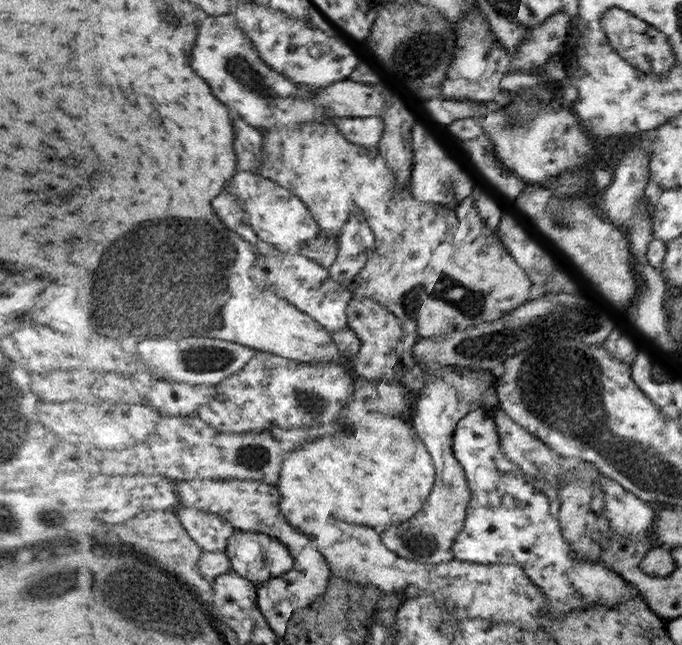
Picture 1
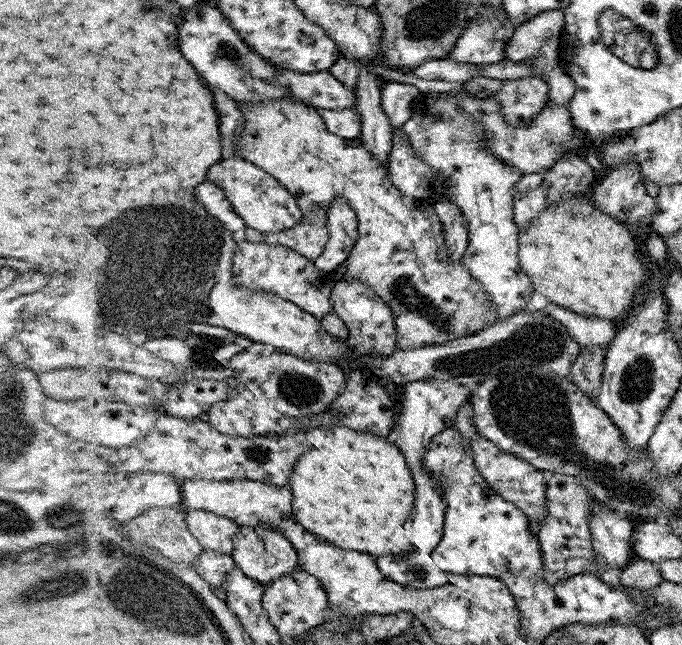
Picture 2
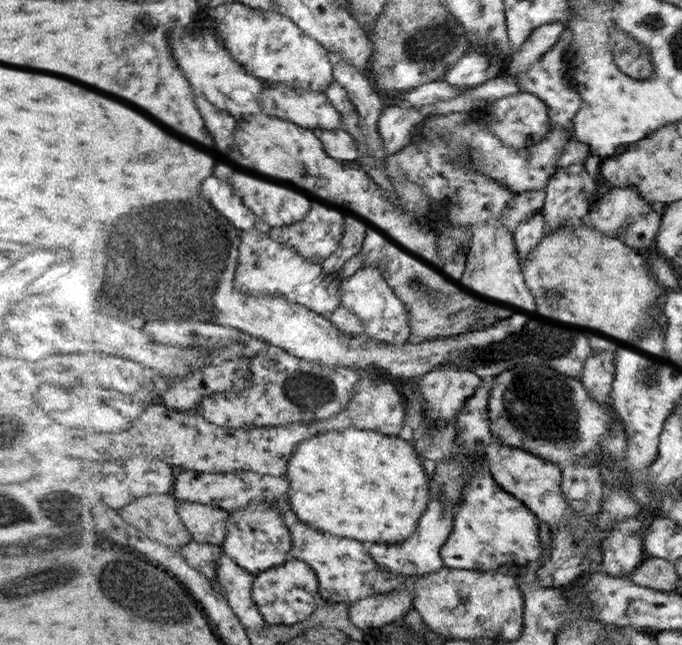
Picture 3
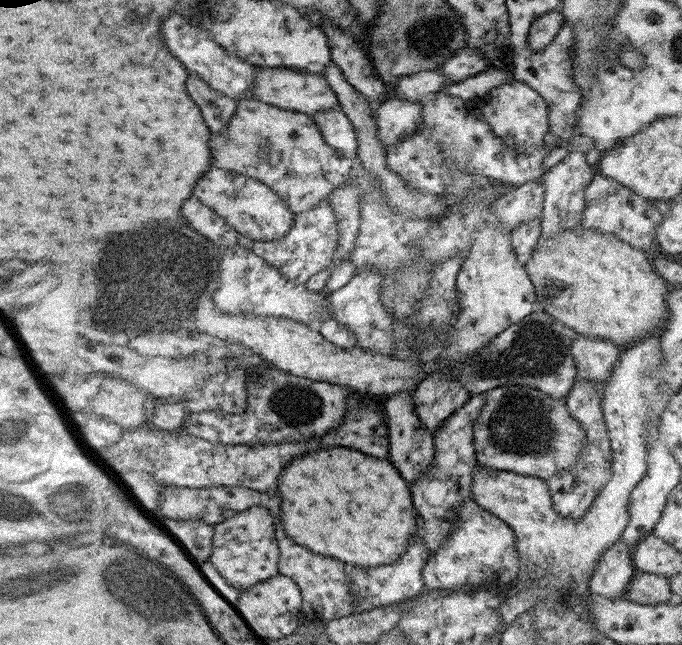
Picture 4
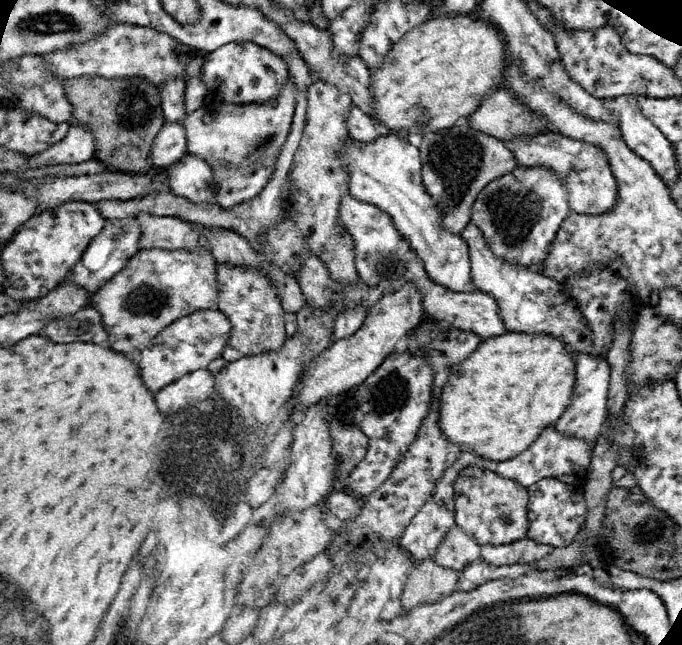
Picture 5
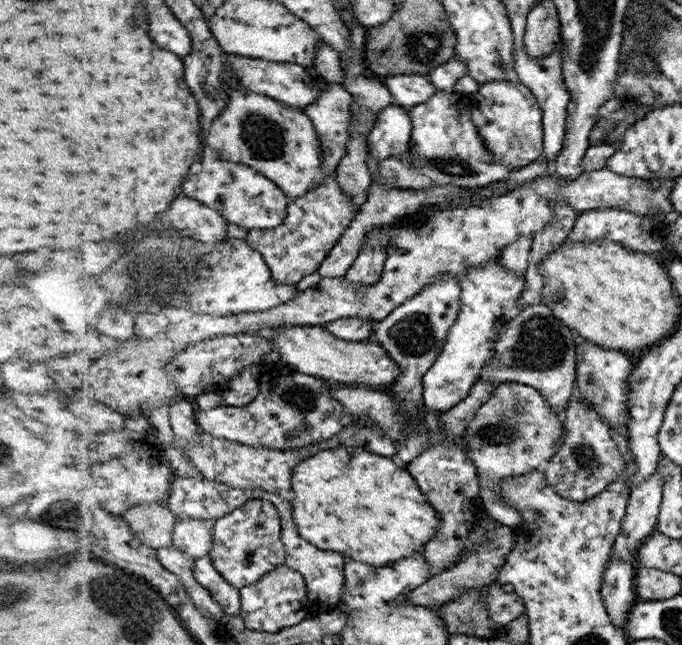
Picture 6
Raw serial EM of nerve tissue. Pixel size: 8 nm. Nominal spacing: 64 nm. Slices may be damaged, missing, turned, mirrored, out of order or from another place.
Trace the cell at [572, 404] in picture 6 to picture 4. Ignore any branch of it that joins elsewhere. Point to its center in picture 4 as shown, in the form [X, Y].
[572, 491]

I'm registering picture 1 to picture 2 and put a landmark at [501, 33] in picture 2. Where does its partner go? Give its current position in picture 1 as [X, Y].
[488, 70]

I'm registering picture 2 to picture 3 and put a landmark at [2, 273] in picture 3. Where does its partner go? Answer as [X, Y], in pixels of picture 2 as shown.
[6, 289]

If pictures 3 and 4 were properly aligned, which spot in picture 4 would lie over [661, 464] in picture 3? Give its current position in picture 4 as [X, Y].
[651, 480]

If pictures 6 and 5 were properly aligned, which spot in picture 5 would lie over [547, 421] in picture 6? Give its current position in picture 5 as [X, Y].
[526, 189]

